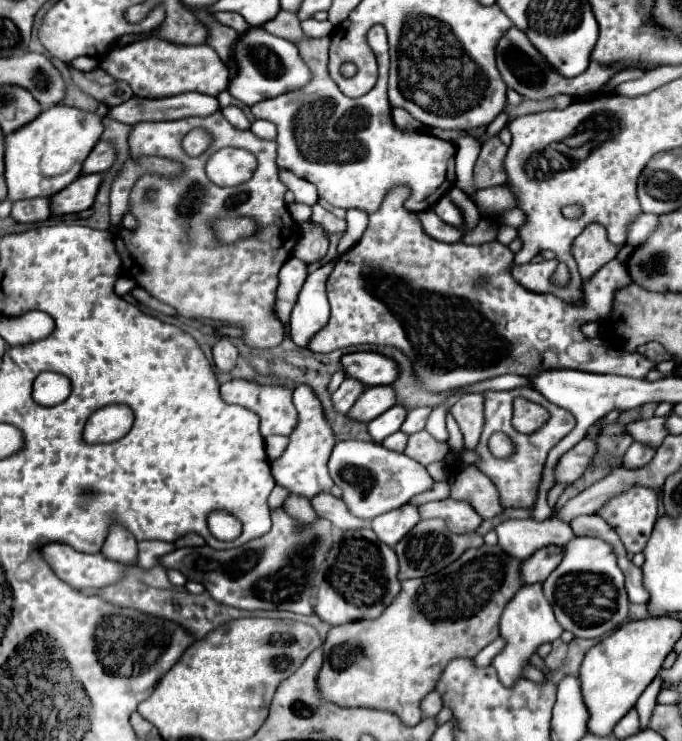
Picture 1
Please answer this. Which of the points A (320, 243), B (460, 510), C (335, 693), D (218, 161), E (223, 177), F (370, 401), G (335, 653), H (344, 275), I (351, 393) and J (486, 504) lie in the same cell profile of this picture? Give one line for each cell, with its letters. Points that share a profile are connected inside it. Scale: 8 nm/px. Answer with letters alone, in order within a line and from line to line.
A
B
C G
D E
F
H
I
J

